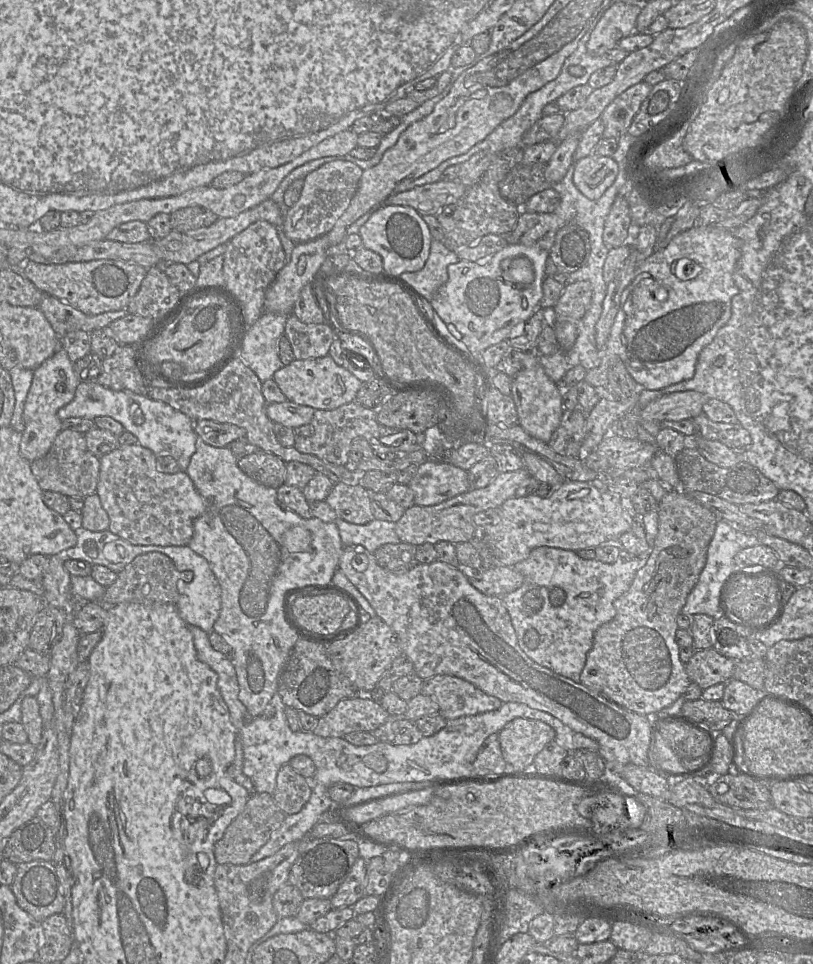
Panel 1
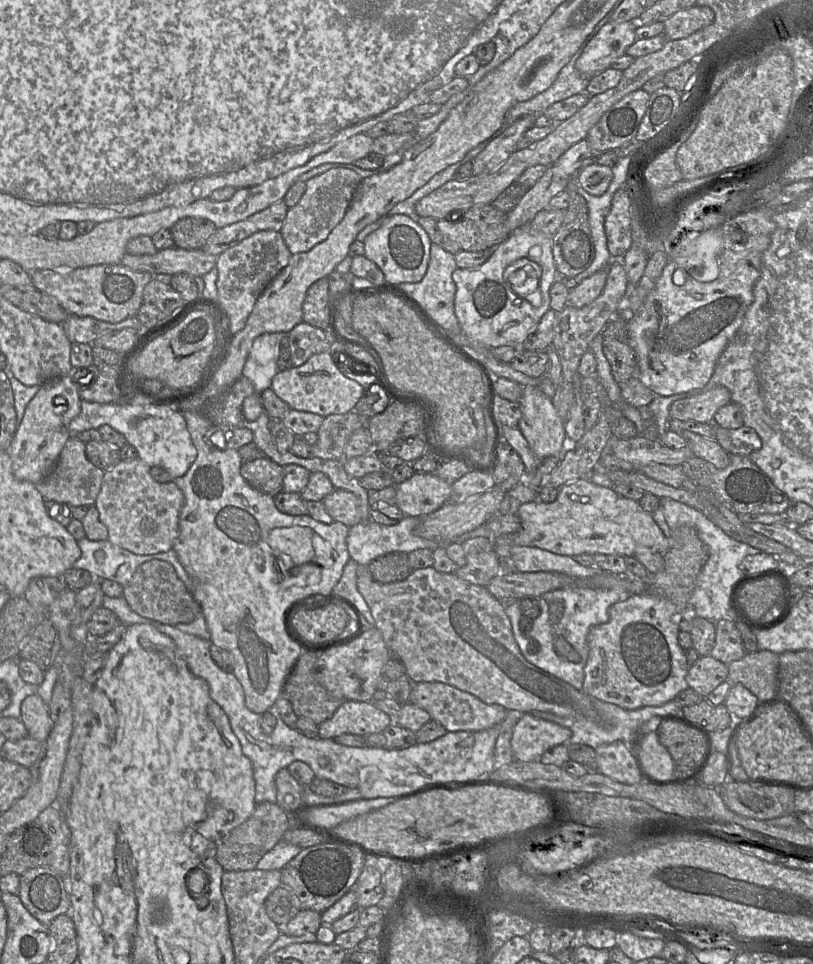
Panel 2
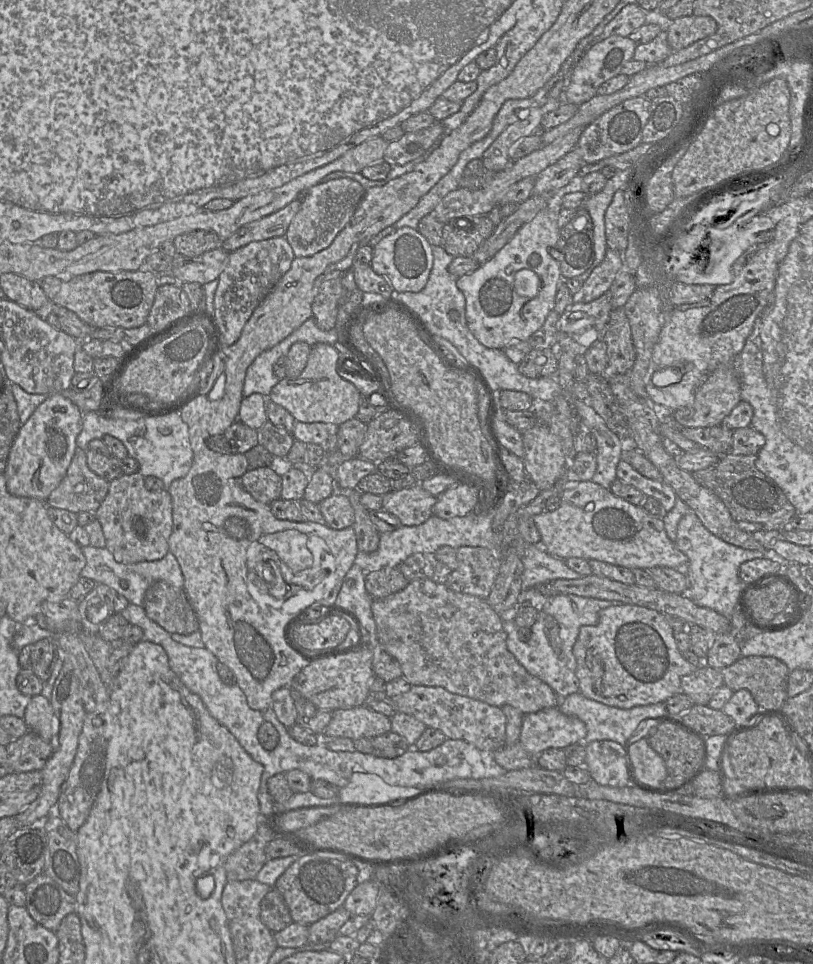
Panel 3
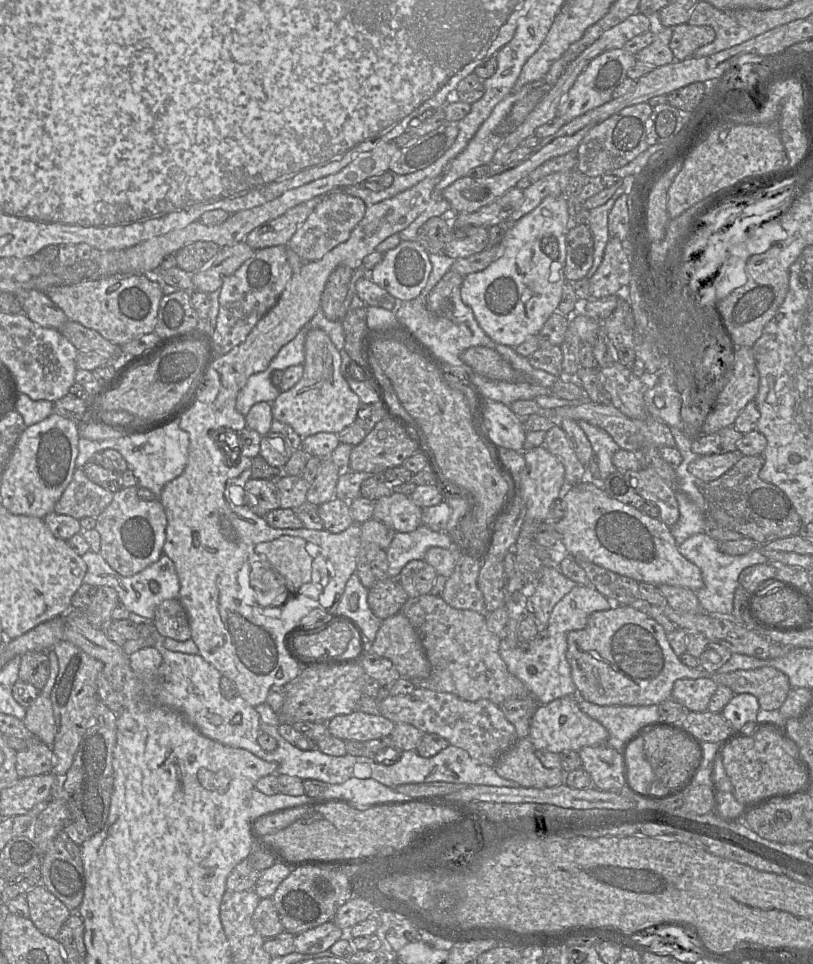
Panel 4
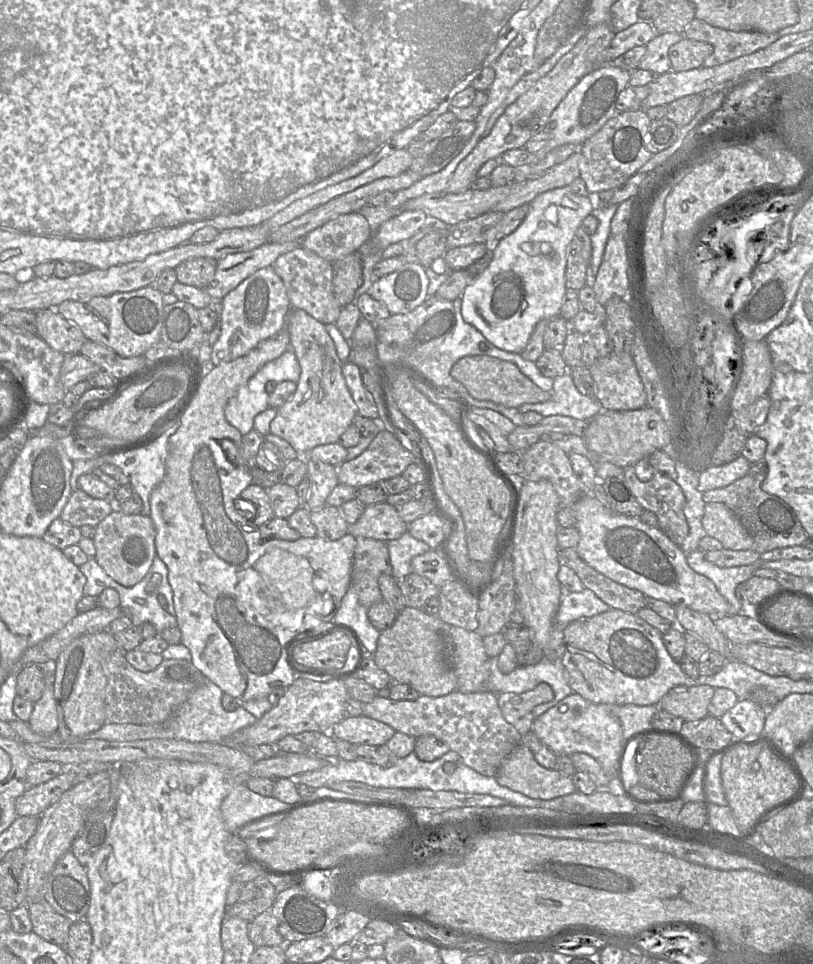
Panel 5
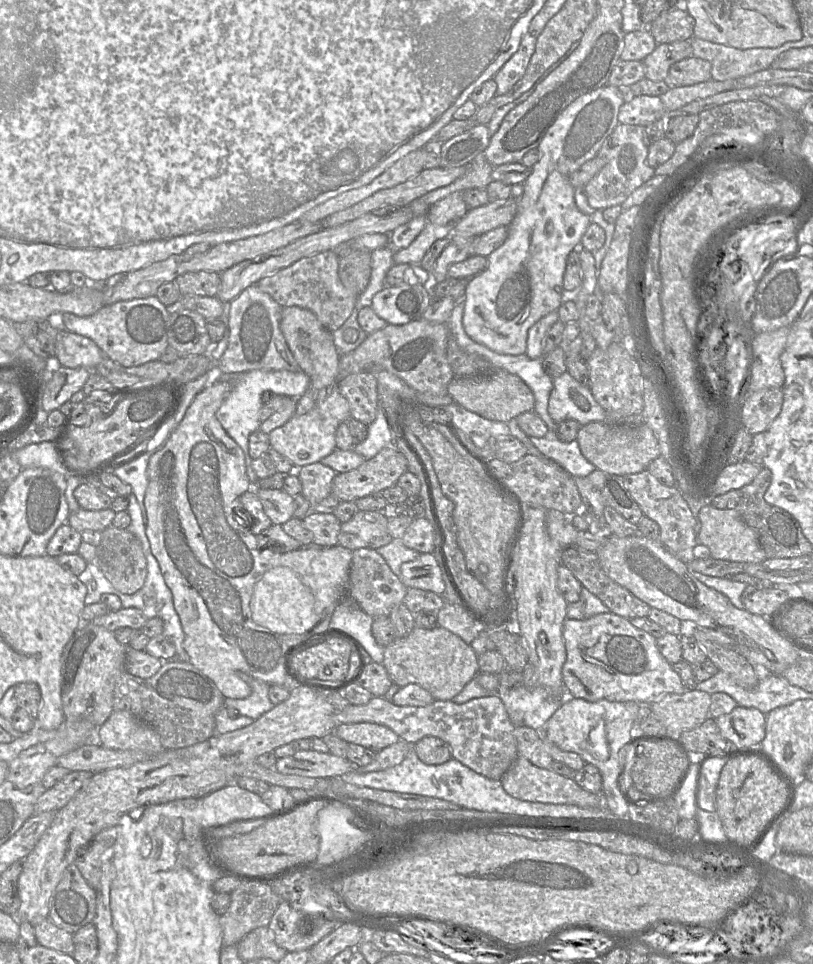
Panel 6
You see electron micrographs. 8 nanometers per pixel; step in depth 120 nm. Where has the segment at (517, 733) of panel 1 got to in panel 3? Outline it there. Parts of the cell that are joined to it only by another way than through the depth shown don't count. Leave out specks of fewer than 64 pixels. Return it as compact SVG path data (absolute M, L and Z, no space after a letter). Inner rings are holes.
M551 707L524 714L518 742L536 758L546 749L564 749L583 742L586 733L586 725L580 719Z

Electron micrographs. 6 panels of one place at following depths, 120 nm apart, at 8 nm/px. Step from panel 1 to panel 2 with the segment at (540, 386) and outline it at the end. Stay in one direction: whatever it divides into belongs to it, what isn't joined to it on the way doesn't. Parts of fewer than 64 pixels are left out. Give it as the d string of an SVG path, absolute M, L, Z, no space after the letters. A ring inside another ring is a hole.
M525 385L519 403L522 418L518 427L534 455L539 460L544 460L562 453L568 445L568 437L565 432L565 421L558 415L552 399L546 396L538 386Z

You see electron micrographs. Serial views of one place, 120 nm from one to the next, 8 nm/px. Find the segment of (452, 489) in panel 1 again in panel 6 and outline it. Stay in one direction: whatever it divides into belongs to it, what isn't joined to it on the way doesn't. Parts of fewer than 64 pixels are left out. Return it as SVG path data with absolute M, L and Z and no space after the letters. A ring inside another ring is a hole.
M357 511L351 519L341 523L337 544L353 551L359 548L378 549L392 537L387 527L388 518L382 511Z

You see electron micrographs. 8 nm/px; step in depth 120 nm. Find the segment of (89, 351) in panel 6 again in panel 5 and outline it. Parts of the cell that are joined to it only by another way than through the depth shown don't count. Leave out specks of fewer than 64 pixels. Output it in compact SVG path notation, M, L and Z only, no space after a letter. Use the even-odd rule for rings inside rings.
M57 306L36 311L36 326L40 336L53 350L64 355L79 353L87 338L72 321L57 311Z

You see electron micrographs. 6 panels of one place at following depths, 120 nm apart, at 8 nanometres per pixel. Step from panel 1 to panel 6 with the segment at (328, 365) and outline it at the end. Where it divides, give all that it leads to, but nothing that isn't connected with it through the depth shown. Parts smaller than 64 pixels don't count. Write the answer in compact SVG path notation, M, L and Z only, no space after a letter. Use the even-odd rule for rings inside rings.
M283 307L280 329L294 359L309 377L309 387L297 399L295 413L283 426L268 434L270 447L287 457L295 469L321 460L336 449L335 435L340 423L350 417L348 401L339 391L339 354L332 334L308 309Z

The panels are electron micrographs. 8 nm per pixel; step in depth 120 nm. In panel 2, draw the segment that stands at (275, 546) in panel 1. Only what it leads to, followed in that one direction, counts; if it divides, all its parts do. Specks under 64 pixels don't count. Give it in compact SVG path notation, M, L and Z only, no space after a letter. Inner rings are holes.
M184 411L182 414L186 421L191 441L197 450L197 456L186 474L173 480L184 495L184 505L179 515L179 534L174 542L173 549L176 552L181 565L191 578L191 595L201 607L201 613L205 618L207 628L210 633L211 644L223 649L230 655L231 663L234 670L233 673L239 680L244 690L246 707L255 713L263 714L272 705L274 705L278 697L283 694L285 682L292 669L294 668L300 655L302 654L302 651L297 643L295 643L287 635L283 625L283 617L289 609L309 598L330 598L335 595L332 590L341 578L344 566L350 559L346 543L350 527L336 521L331 524L325 524L313 519L308 514L290 515L279 511L275 506L274 497L256 490L255 488L250 486L242 477L240 473L242 460L237 450L211 450L206 445L206 443L204 442L204 435L209 427L212 425L210 421L207 420L205 417L199 415L198 413L194 413L191 411ZM282 554L290 556L294 566L298 566L297 575L279 574L276 559L278 558L284 564Z

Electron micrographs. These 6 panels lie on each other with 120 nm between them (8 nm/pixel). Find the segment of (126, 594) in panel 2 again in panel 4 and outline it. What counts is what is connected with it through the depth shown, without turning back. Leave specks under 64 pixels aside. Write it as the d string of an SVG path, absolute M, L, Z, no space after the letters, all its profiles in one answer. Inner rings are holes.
M167 599L155 610L153 624L164 638L184 642L191 638L187 614L179 599Z

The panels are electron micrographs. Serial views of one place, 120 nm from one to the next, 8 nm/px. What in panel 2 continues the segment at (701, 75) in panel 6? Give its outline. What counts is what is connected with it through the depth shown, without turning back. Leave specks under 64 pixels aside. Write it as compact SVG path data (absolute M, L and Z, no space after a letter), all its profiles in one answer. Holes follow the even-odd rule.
M694 5L680 9L664 21L664 35L668 40L686 38L713 21L714 12L710 7Z

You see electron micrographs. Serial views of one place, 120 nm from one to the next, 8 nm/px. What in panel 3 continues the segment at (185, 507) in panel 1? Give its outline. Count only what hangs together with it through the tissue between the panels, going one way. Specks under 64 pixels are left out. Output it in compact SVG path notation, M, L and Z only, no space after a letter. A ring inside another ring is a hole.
M137 472L123 474L111 481L107 496L95 513L103 530L106 548L118 563L156 561L169 552L168 540L173 528L171 496L167 490L147 490L144 479Z

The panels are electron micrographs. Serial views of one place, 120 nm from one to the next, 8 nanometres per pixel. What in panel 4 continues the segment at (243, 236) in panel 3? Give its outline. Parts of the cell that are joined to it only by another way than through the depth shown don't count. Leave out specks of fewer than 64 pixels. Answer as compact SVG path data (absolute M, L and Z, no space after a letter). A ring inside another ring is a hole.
M309 200L288 209L281 216L252 230L243 242L254 250L270 246L287 246L318 202L319 200Z

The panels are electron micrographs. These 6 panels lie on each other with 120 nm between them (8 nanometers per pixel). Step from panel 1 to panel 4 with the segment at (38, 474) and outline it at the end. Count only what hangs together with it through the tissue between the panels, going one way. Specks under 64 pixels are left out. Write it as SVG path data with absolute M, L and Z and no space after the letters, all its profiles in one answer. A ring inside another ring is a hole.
M76 468L73 478L56 502L54 511L75 519L96 519L113 500L113 493L90 481L83 468Z

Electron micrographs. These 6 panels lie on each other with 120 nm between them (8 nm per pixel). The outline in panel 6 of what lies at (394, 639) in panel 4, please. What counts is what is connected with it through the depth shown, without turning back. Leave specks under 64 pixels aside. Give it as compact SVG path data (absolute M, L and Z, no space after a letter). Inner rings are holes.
M414 627L405 637L396 637L384 647L382 665L392 683L399 687L415 683L426 689L434 700L451 700L479 671L477 655L471 645L445 628Z

